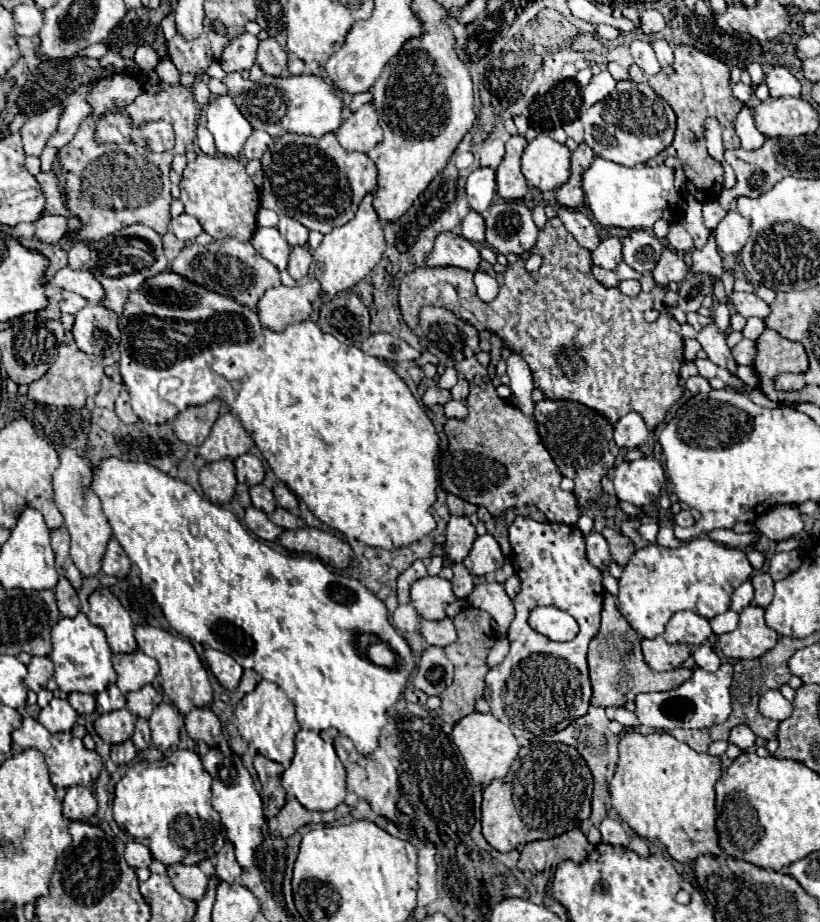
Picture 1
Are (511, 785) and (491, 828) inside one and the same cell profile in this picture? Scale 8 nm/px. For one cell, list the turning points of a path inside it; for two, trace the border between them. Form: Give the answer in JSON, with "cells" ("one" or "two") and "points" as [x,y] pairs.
{"cells":"one","points":[[502,818]]}

